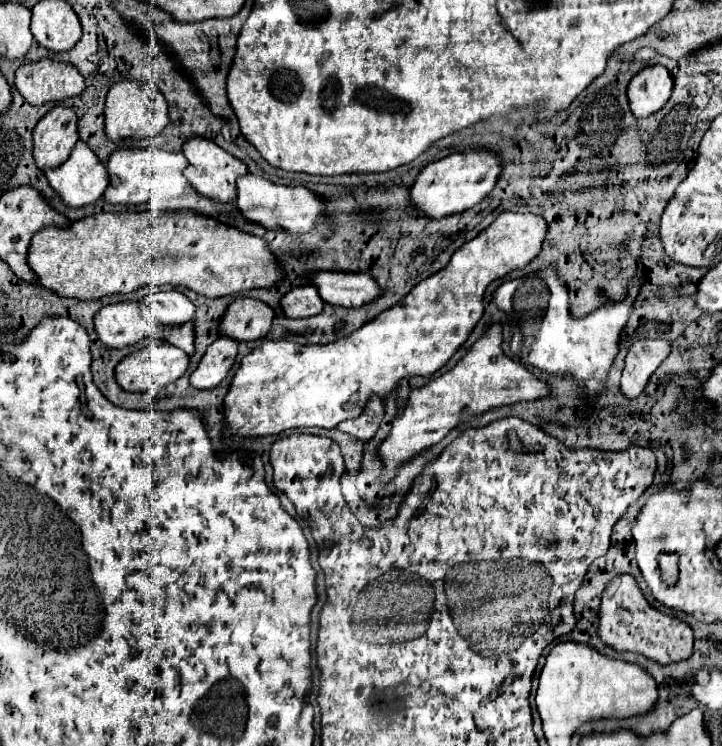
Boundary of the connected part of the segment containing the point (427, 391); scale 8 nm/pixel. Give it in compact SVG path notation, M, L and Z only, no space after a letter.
M500 333L484 335L472 345L472 351L468 351L448 373L432 379L426 387L410 393L404 413L394 421L388 439L378 449L388 469L388 473L382 477L382 483L390 483L390 475L396 465L402 465L406 459L414 457L422 449L438 443L460 421L466 421L474 415L482 415L492 407L532 401L548 395L546 383L538 381L522 363L504 355L500 343Z

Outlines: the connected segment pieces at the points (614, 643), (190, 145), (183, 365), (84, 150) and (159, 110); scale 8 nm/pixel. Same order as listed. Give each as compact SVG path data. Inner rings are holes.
M618 575L606 585L598 613L598 637L606 647L618 653L640 653L660 665L682 661L692 655L692 629L684 621L652 609L632 575Z
M202 137L188 139L184 143L182 151L188 159L188 167L184 169L184 177L202 197L208 197L208 199L214 199L220 203L232 203L236 199L236 179L244 177L248 173L248 167L240 159L236 159L234 155L230 155L228 151L224 151L222 147L218 147L210 139L202 139Z
M168 343L148 345L122 359L120 367L116 367L116 381L122 389L132 391L132 393L134 391L158 391L160 387L166 387L174 383L176 379L180 379L186 373L188 365L190 365L190 357L182 349L168 345Z
M82 141L76 143L62 167L46 171L46 179L70 209L96 203L110 183L106 167Z
M120 81L112 85L104 107L104 133L110 141L146 139L160 133L168 125L168 103L158 87L150 83Z

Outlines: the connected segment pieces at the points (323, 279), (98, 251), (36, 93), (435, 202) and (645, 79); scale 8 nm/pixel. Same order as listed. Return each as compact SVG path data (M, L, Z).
M316 273L312 283L318 287L322 299L330 305L362 307L380 295L376 281L364 273Z
M144 211L144 213L100 213L100 215L94 215L94 217L86 217L86 219L76 221L74 225L70 225L70 229L42 229L36 235L38 235L36 239L32 237L28 263L32 265L32 271L36 273L40 285L50 289L50 291L54 291L54 293L58 293L58 295L76 297L76 299L84 299L84 301L86 299L100 299L100 297L112 295L112 293L130 293L130 291L136 291L136 289L140 289L144 285L178 285L178 287L186 287L190 291L196 291L196 293L200 293L200 295L204 295L208 299L218 299L218 297L226 297L226 295L234 295L234 293L244 293L244 291L250 291L250 289L270 289L270 287L282 283L282 279L284 279L284 265L272 255L272 251L270 251L270 247L268 247L268 243L264 239L260 239L256 235L250 235L250 233L244 233L238 227L220 223L214 217L200 215L200 213L194 213L194 211L164 213L160 217L154 217L148 211Z
M42 59L36 63L26 63L16 71L16 89L24 95L24 99L30 105L44 105L44 103L60 103L68 97L78 97L84 93L86 89L86 81L80 75L80 71L76 71L76 67L68 65L68 63L58 63L58 61L50 61L50 59Z
M490 151L452 153L444 159L430 163L416 177L414 185L408 189L412 209L416 211L416 215L428 217L432 221L458 215L466 209L472 209L476 203L480 203L492 191L498 175L500 175L500 159Z
M662 65L644 67L628 83L628 103L636 119L660 111L672 95L672 75Z

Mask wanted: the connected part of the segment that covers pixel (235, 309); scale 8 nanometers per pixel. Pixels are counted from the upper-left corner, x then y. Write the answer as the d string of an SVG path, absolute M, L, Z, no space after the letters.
M240 297L228 305L222 317L222 335L236 341L256 341L264 339L274 323L274 309L262 301Z

